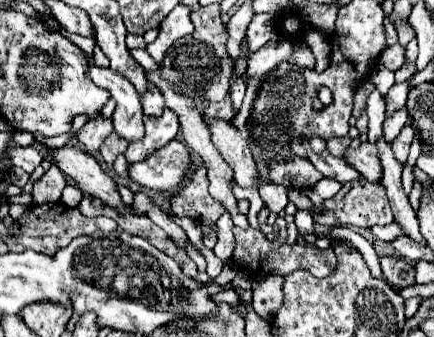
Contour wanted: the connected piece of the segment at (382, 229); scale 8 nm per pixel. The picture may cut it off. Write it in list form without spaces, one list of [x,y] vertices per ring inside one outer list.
[[[396,221],[392,225],[376,225],[372,227],[372,233],[382,239],[382,241],[394,241],[396,237],[402,237],[404,235],[404,229],[400,229],[400,225],[396,225]]]

